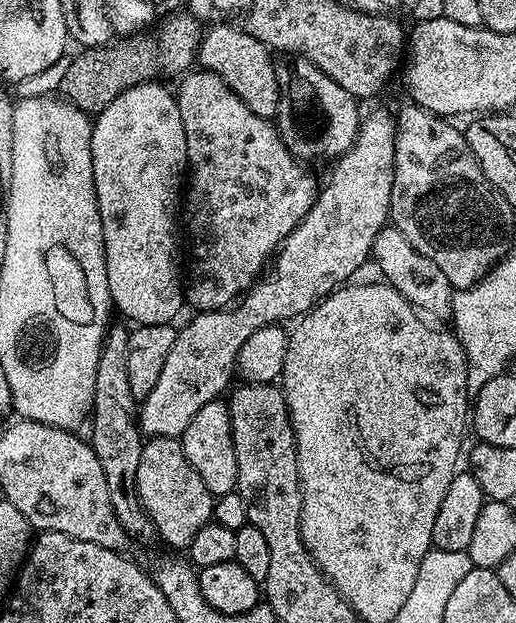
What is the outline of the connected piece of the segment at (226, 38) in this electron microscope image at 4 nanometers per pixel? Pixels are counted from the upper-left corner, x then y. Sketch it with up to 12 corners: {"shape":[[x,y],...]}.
{"shape":[[205,27],[198,64],[259,116],[280,110],[273,53],[243,27]]}

